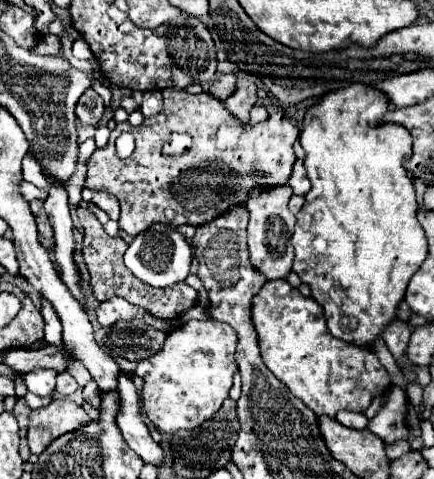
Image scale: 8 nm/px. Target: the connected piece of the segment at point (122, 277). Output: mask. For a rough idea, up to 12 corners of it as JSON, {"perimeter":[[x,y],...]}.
{"perimeter":[[78,208],[96,300],[126,298],[158,318],[180,316],[198,294],[186,282],[152,288],[122,262],[128,242]]}

